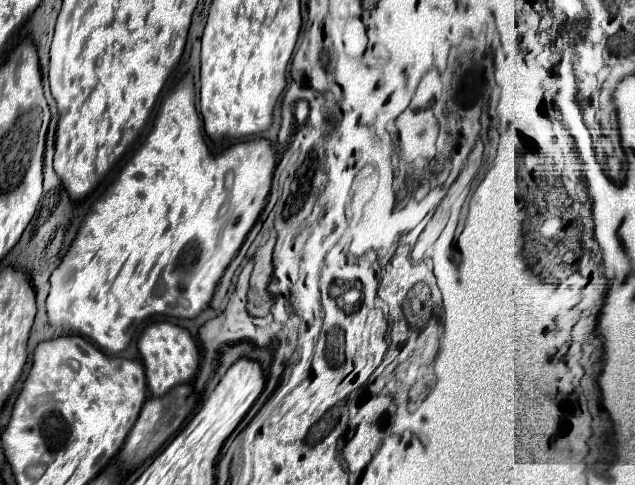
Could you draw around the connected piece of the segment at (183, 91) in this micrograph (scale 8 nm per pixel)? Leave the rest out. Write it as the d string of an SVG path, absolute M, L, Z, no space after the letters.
M187 75L163 101L153 131L129 159L117 181L91 207L71 247L53 271L47 297L51 327L89 337L107 353L119 353L131 343L129 327L135 321L159 313L193 319L209 305L221 275L265 207L275 169L275 153L267 139L251 139L213 157L203 139L201 125L195 107L193 77Z

